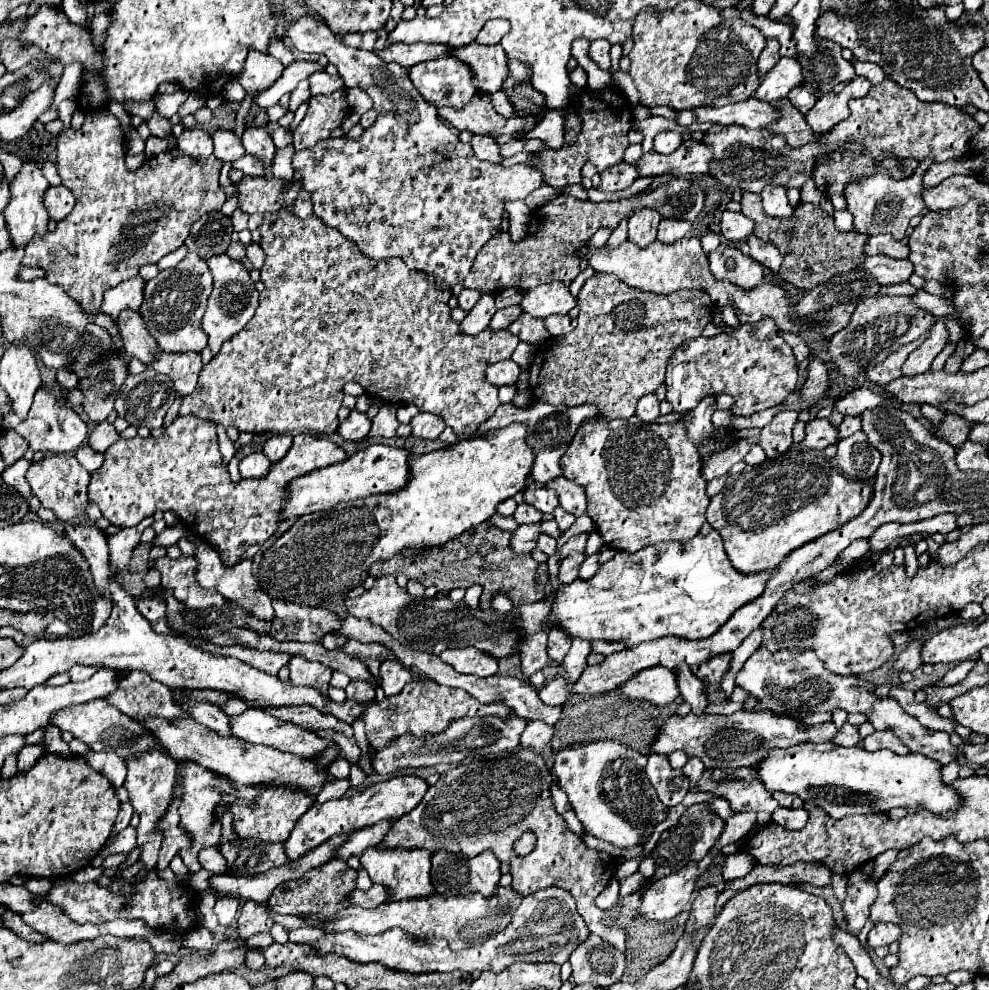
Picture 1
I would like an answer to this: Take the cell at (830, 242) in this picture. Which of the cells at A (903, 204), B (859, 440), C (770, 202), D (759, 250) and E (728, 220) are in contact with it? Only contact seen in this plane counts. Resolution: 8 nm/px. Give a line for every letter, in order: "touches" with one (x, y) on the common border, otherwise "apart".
A: touches (861, 232)
B: apart
C: touches (770, 214)
D: touches (775, 246)
E: touches (751, 220)

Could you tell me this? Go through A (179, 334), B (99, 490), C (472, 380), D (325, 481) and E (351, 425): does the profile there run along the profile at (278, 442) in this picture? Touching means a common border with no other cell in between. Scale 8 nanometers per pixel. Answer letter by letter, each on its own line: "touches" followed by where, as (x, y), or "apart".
A: apart
B: touches (285, 453)
C: touches (280, 433)
D: apart
E: apart

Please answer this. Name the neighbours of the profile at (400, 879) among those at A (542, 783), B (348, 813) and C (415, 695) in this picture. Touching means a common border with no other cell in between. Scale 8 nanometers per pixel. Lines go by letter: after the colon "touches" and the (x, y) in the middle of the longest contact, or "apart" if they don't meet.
A: touches (406, 848)
B: apart
C: apart

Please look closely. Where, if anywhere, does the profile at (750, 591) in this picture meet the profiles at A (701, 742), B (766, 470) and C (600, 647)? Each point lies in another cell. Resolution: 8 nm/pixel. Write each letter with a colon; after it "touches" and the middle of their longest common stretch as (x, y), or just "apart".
A: apart
B: touches (731, 561)
C: touches (610, 641)

